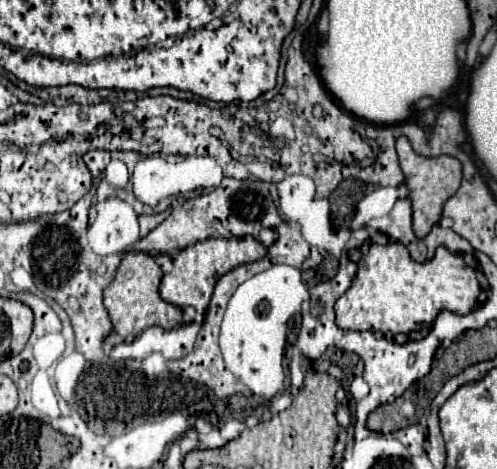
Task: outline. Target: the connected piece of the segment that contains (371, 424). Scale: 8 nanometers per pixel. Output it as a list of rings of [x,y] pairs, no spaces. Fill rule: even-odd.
[[[398,399],[371,412],[367,418],[367,428],[383,434],[394,432],[413,422],[415,413],[415,405],[410,400]]]

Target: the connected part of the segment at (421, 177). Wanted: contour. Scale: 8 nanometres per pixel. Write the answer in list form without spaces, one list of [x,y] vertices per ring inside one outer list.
[[[405,136],[397,138],[397,154],[405,176],[405,184],[409,188],[409,200],[413,204],[413,232],[417,234],[417,238],[425,238],[429,230],[439,222],[443,204],[457,192],[461,184],[461,164],[451,156],[437,156],[437,158],[419,156],[413,152]]]

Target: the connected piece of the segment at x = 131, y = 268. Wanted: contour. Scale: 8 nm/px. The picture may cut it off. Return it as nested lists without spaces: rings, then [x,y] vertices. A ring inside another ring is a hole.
[[[129,252],[123,256],[115,280],[105,288],[105,308],[109,312],[109,320],[113,324],[113,330],[125,338],[129,334],[141,334],[149,326],[161,326],[165,330],[173,330],[181,324],[181,308],[167,304],[159,296],[159,284],[161,284],[163,272],[157,266],[157,262],[143,252]]]

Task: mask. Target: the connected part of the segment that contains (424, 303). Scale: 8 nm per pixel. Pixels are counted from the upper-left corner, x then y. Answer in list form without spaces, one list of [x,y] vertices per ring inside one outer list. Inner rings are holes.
[[[399,242],[387,246],[371,244],[369,252],[357,262],[357,276],[351,288],[337,300],[337,326],[345,330],[373,330],[383,334],[409,334],[419,324],[433,324],[441,310],[469,314],[479,296],[475,270],[465,264],[461,254],[451,254],[445,246],[429,262],[415,262]]]

